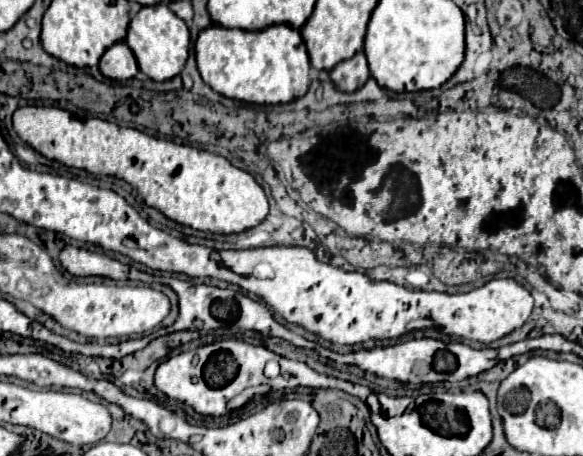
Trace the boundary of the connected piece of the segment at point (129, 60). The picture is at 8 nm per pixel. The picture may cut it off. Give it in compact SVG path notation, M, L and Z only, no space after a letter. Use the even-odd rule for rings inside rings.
M120 41L102 55L100 73L114 81L128 81L138 73L138 63L126 43Z

